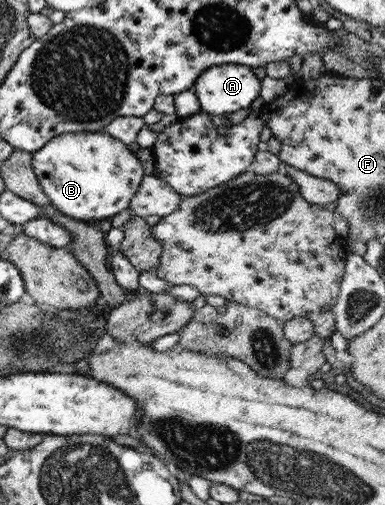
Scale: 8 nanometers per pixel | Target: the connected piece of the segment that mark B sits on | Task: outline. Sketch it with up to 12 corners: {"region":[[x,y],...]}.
{"region":[[63,133],[30,167],[61,214],[126,210],[144,177],[129,145]]}

